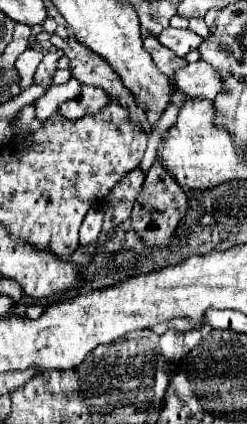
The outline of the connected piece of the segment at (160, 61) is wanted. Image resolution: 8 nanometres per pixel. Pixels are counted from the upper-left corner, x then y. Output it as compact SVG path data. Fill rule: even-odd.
M149 35L149 37L143 41L143 49L151 55L151 59L153 59L155 67L157 67L161 73L165 73L167 77L171 77L171 75L173 75L173 71L175 71L177 67L187 65L187 61L185 61L185 59L175 57L175 53L173 53L173 51L169 51L169 49L167 49L167 47L163 47L163 45L159 45L157 37L153 37L153 35Z

